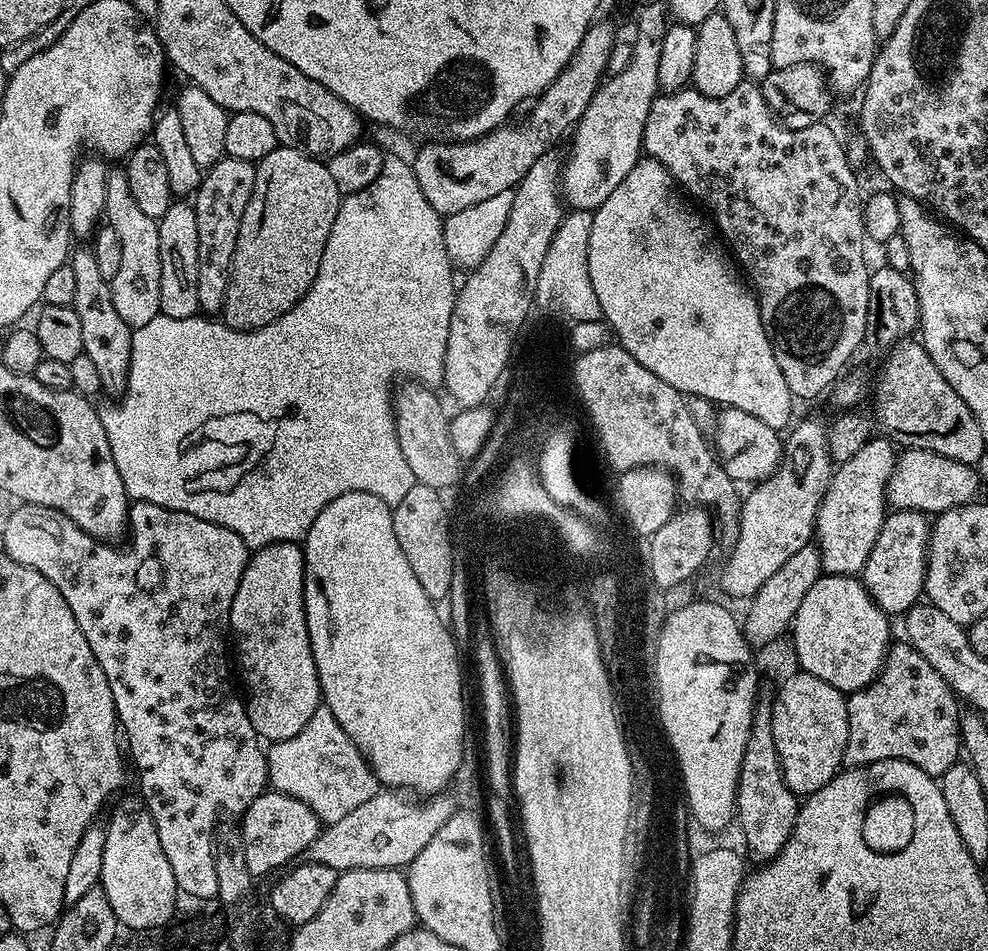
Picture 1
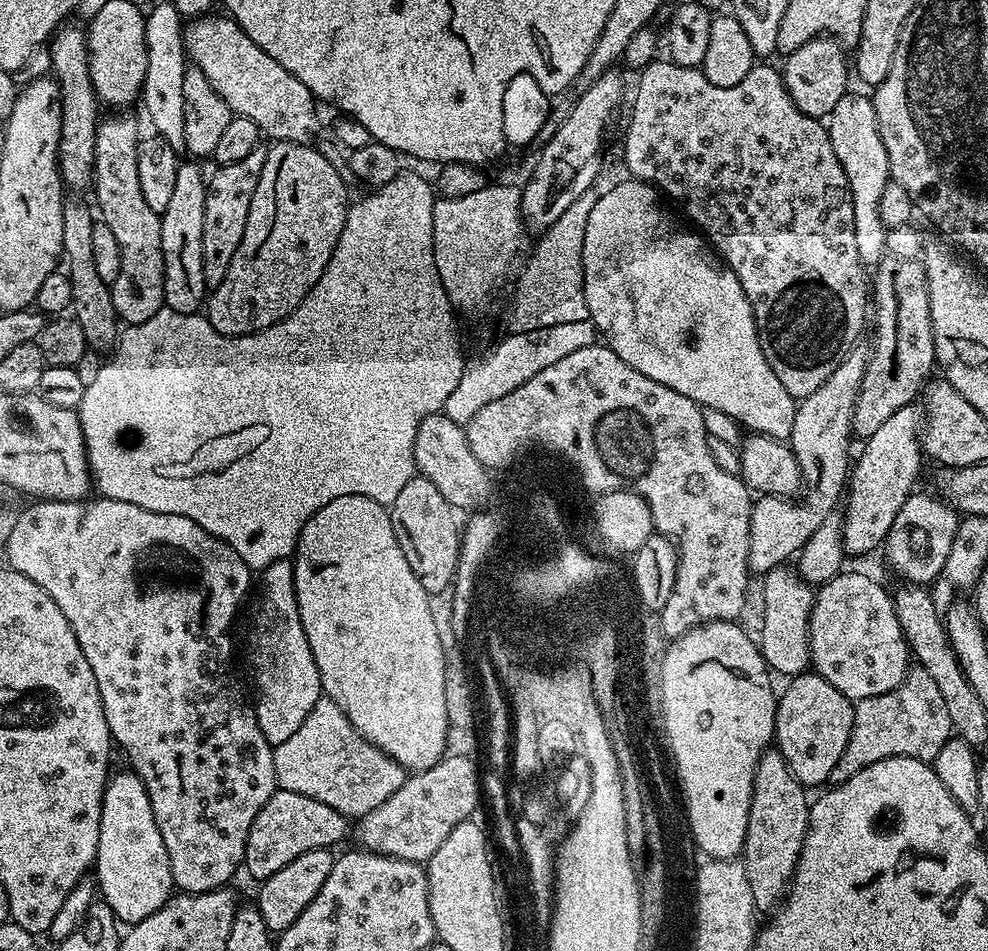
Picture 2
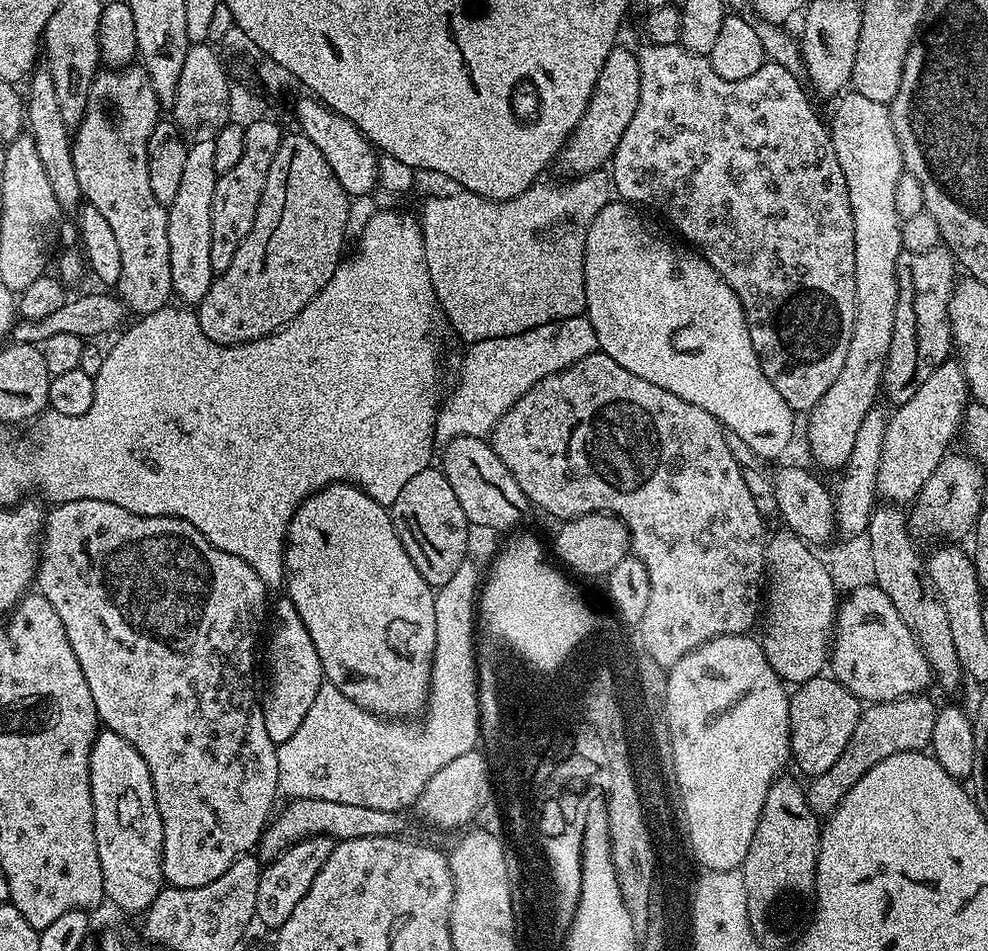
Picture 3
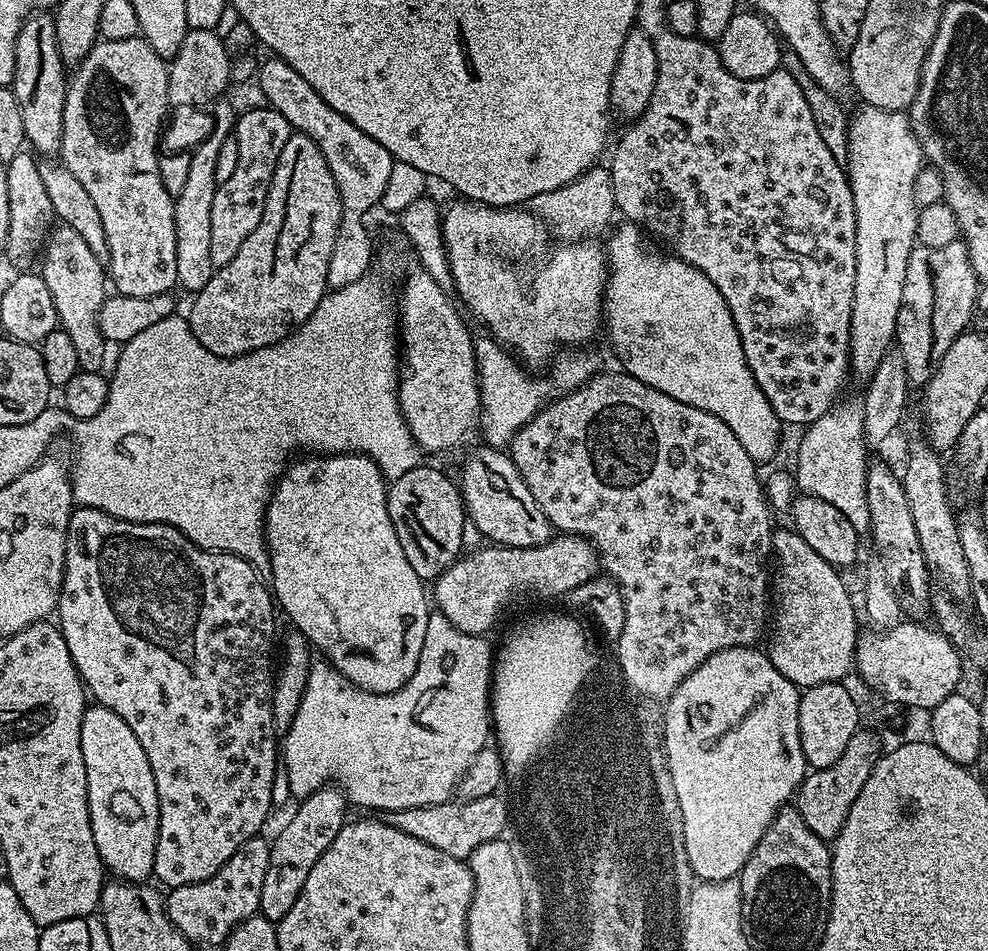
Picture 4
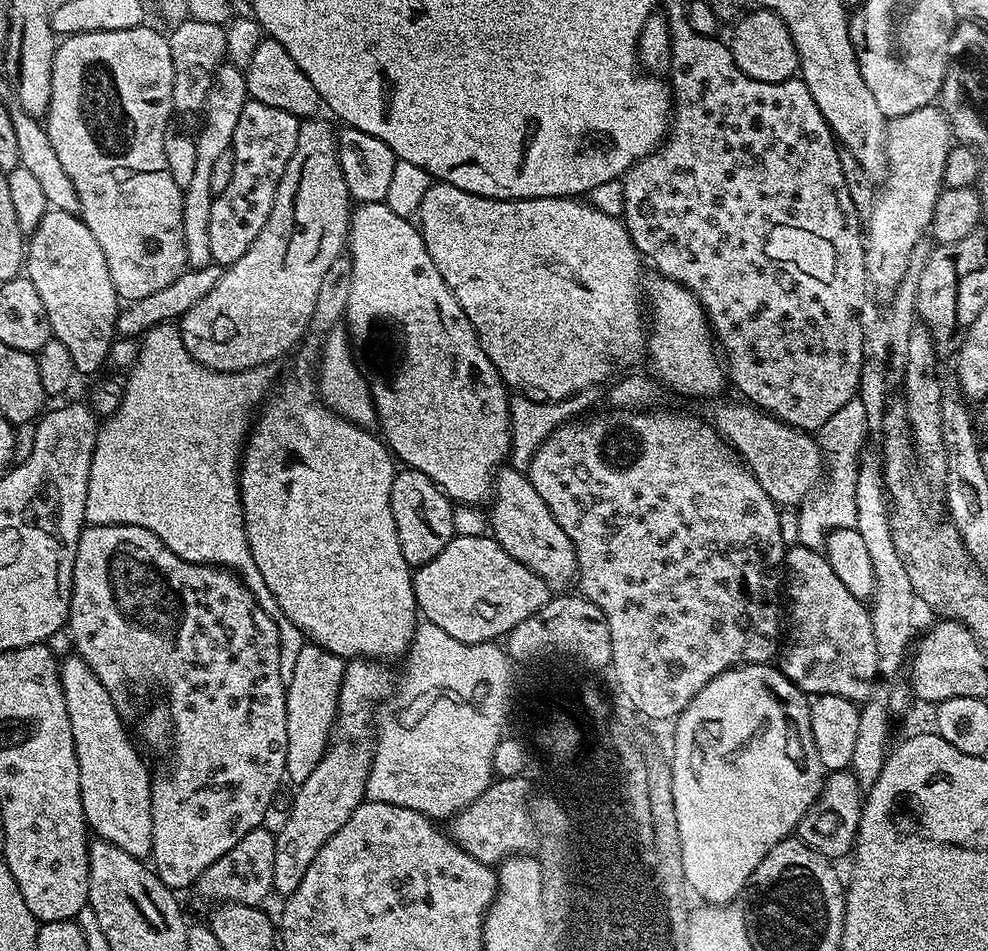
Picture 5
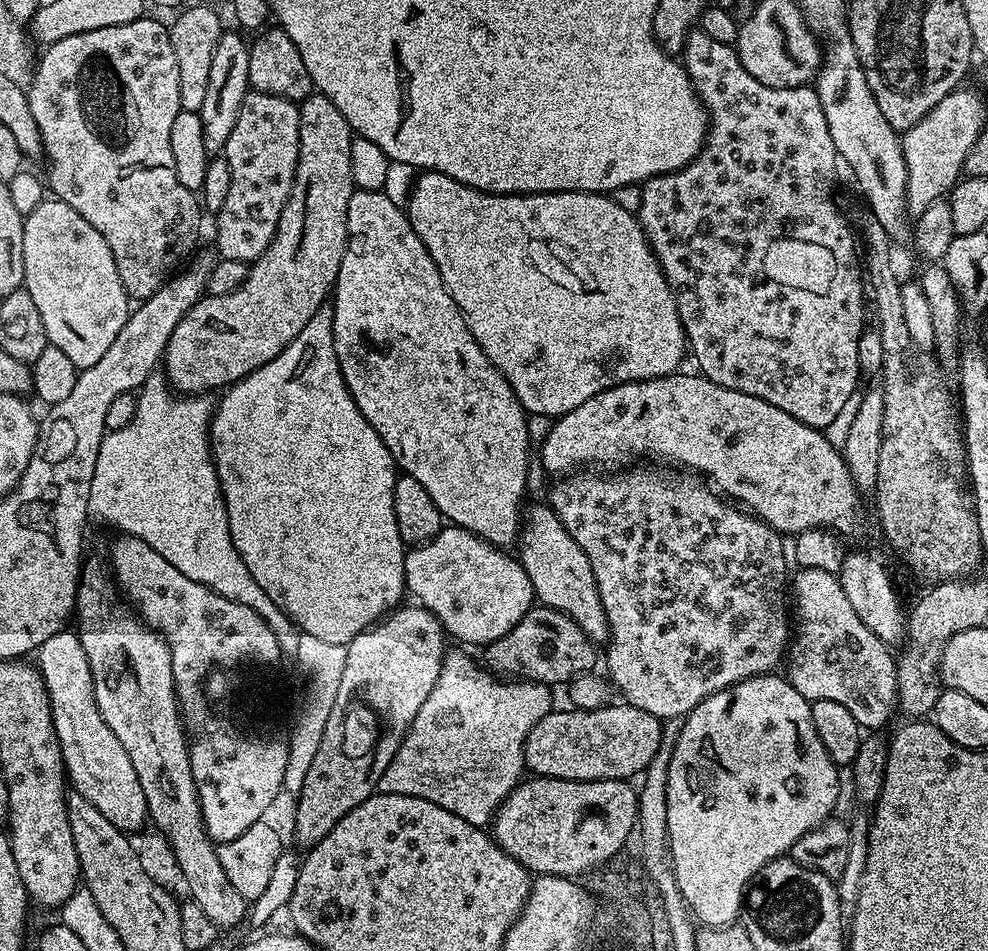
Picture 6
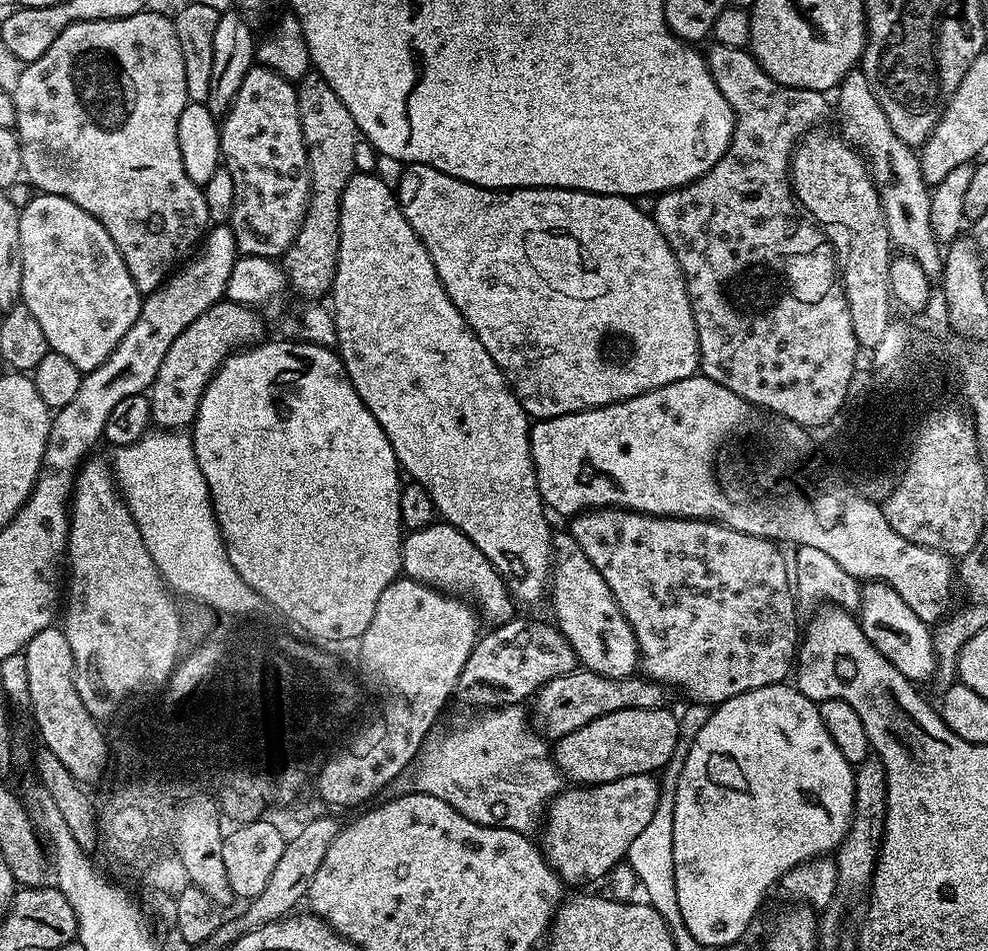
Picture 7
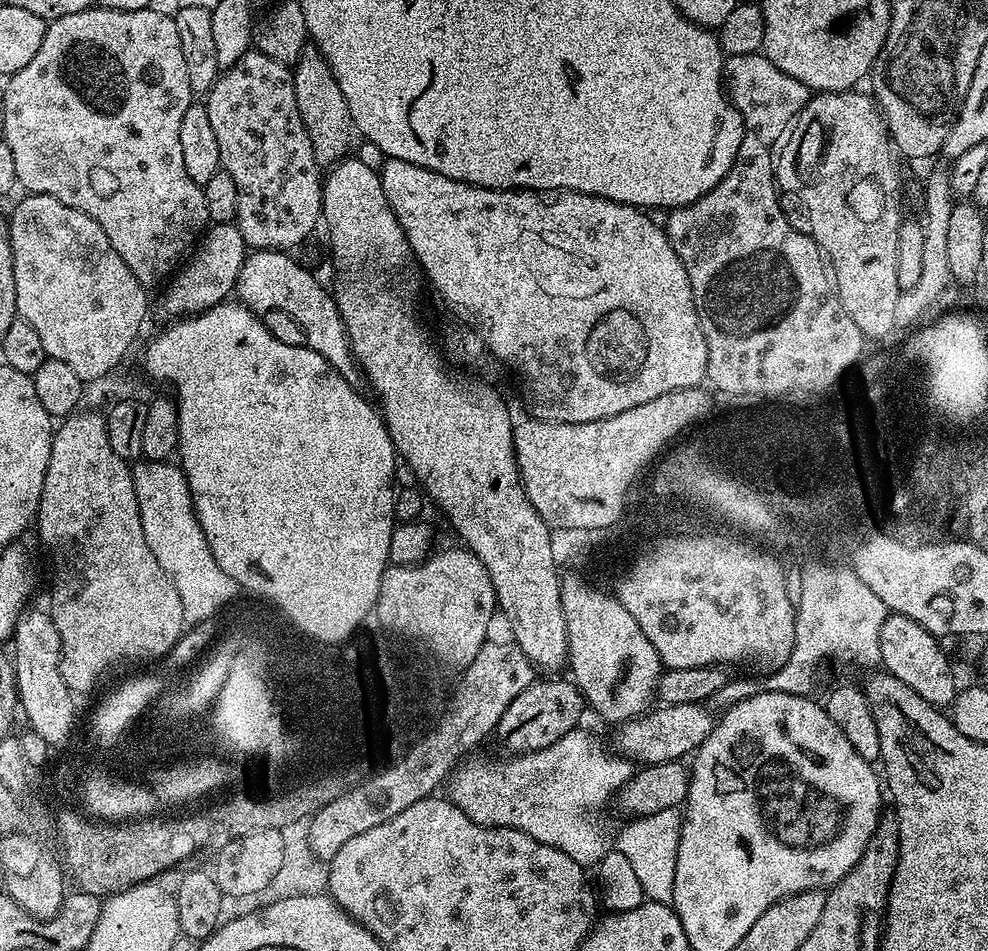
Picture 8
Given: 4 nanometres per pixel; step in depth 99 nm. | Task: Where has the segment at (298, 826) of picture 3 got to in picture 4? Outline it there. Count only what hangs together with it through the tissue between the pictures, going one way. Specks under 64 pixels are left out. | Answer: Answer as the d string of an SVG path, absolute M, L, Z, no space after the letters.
M500 794L461 799L460 804L431 804L430 806L414 806L410 810L387 813L386 819L390 826L402 830L402 834L410 834L418 838L418 842L426 842L426 846L434 846L434 850L442 850L442 854L450 854L450 858L467 861L469 856L482 846L482 842L490 842L501 835L500 832L510 820L509 805Z

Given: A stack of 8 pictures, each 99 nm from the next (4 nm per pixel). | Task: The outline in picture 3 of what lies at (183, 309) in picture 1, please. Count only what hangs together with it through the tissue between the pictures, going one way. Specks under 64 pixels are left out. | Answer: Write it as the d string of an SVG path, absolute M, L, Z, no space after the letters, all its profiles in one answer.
M205 138L198 141L196 145L193 143L186 154L178 194L174 194L174 202L167 205L172 290L175 299L188 306L199 305L200 300L206 298L214 279L210 266L210 242L212 241L210 208L214 202L217 175L214 170L212 139Z

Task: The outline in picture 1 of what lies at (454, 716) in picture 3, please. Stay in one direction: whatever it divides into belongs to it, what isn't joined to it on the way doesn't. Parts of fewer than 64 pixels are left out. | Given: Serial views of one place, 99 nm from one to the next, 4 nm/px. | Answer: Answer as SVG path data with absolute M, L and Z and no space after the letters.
M323 706L314 710L310 722L306 722L306 726L302 730L298 730L298 734L294 738L269 743L266 755L271 787L277 792L285 792L287 796L298 798L306 806L310 806L310 810L314 810L314 814L325 825L346 818L346 814L350 814L350 810L362 806L362 802L370 802L370 798L374 798L374 794L378 791L376 775L372 773L371 766L365 762L364 755L357 750L354 742L342 730L342 726L338 726L334 714L330 714L330 710Z

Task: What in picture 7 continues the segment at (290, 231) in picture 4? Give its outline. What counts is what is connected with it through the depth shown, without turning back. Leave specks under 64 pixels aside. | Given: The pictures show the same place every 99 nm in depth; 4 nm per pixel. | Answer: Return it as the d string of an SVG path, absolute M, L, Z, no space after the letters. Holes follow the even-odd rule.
M309 70L296 84L296 97L304 145L308 147L308 173L312 179L312 194L300 232L282 257L282 267L293 293L301 292L304 298L324 298L332 291L336 273L342 190L346 190L346 182L350 182L356 172L358 133L354 118L350 118L350 110L342 106L342 98L338 98L338 94L330 90L330 82L326 82L322 74ZM221 302L206 314L194 318L162 358L158 374L150 389L152 424L160 430L184 430L196 419L196 411L212 375L220 369L225 358L265 339L264 320L259 311L245 304Z

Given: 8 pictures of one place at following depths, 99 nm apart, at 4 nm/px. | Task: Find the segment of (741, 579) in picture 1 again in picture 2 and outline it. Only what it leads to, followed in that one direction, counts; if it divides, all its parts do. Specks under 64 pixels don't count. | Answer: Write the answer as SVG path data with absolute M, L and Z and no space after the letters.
M867 347L852 348L838 370L834 370L834 374L830 374L830 378L826 378L826 382L822 382L822 386L818 386L814 394L797 403L790 447L800 467L804 504L795 504L797 501L792 498L765 495L761 495L753 503L748 559L749 569L753 573L763 574L771 568L787 565L791 561L788 559L791 556L793 559L800 548L806 546L810 534L814 534L814 530L822 526L831 512L837 511L850 480L848 443L853 443L854 440L852 419L869 355Z

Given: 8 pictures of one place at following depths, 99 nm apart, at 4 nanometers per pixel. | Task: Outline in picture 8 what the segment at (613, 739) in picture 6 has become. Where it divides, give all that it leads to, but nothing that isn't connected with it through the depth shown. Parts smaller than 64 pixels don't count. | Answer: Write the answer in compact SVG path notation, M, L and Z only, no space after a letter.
M704 704L653 707L634 720L626 720L615 729L615 751L640 766L661 764L671 760L683 761L684 755L695 753L706 742L714 723L713 713Z

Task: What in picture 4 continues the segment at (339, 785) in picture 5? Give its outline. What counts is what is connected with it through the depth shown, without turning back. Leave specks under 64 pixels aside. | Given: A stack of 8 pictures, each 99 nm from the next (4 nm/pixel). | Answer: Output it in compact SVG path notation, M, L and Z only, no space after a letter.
M339 787L319 788L314 794L303 797L299 804L300 809L285 822L284 829L270 840L270 866L262 882L259 915L273 922L290 914L290 906L298 902L302 886L306 886L306 878L310 878L310 870L314 870L314 862L322 858L326 846L338 838L338 830L342 830L346 822L346 797Z

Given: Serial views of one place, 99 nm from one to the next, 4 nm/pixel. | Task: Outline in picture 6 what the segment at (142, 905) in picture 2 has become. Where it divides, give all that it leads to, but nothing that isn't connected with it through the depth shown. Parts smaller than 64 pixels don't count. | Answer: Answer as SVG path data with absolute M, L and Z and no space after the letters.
M65 630L46 638L42 646L34 653L35 667L39 668L44 685L50 698L50 710L54 718L54 730L62 750L64 770L69 785L90 806L95 806L100 813L114 826L118 826L125 834L132 834L135 828L140 828L148 820L148 807L146 806L146 794L142 794L142 786L138 782L138 774L134 774L134 762L130 762L130 754L122 747L122 742L114 735L114 730L106 726L106 718L98 710L98 702L94 698L94 682L90 674L90 662L86 658L86 650L82 650L82 642L79 635L72 630Z

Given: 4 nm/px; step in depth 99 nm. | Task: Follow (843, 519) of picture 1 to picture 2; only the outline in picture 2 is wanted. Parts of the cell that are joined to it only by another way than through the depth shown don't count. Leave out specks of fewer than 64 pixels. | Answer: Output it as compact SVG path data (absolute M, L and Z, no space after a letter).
M915 403L902 406L879 430L863 445L864 453L855 457L850 468L850 491L842 508L844 517L844 550L849 557L864 556L876 547L883 545L888 538L890 526L894 526L894 518L898 518L898 510L902 510L902 502L911 496L917 487L916 479L920 476L920 460L922 461L922 412Z

